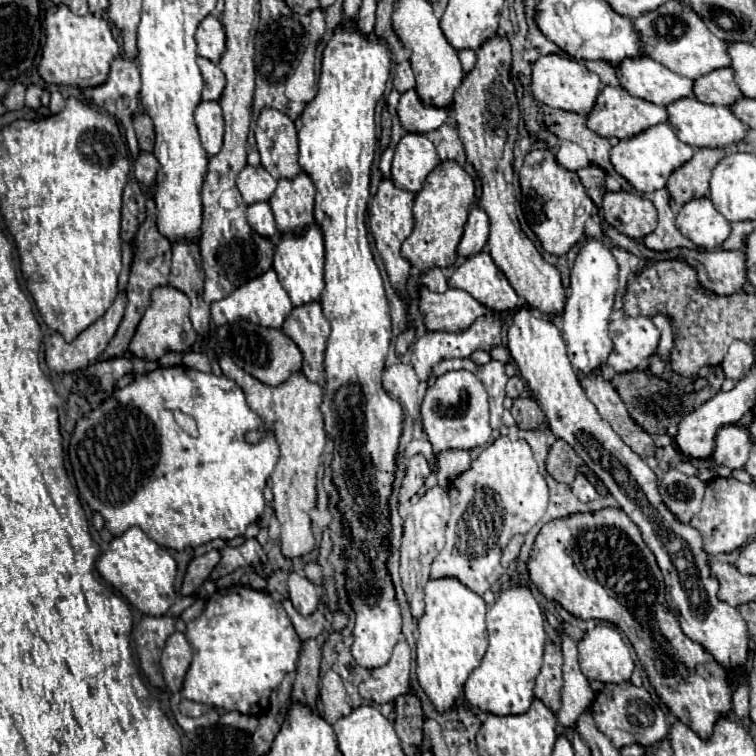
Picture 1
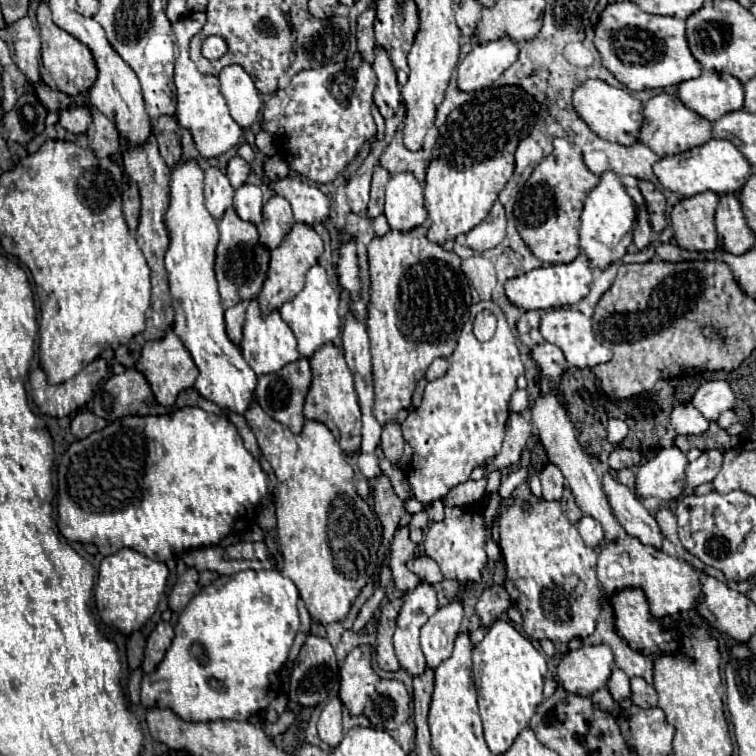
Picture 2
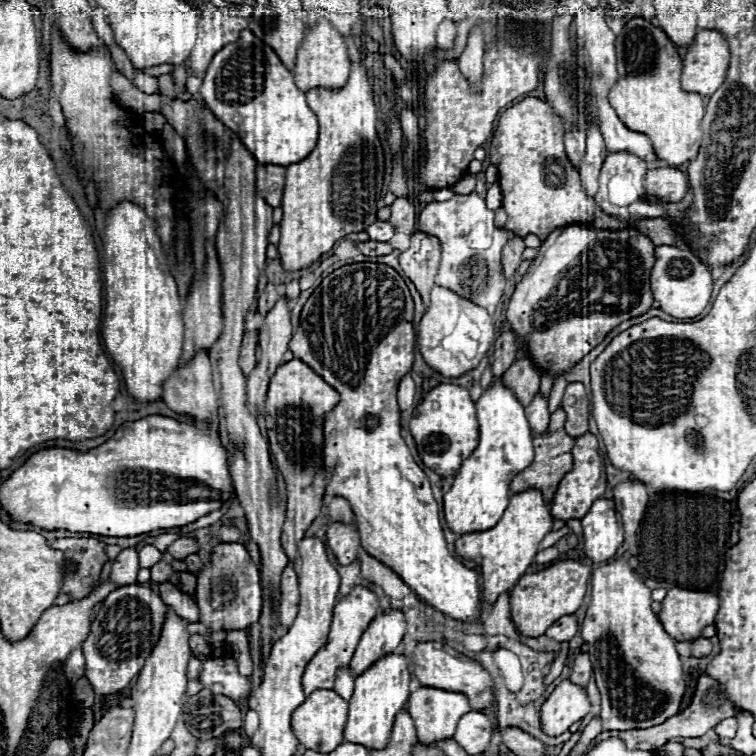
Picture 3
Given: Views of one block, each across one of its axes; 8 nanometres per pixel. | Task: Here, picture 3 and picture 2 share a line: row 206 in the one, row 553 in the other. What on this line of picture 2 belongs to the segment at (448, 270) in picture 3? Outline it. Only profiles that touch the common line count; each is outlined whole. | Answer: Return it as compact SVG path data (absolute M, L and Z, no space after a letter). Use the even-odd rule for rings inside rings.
M446 506L446 516L442 522L432 522L428 526L428 534L424 540L424 552L434 562L438 562L442 576L456 580L460 584L468 582L480 582L482 570L488 566L490 558L486 556L486 540L488 540L488 528L484 524L484 514L476 506L472 508L458 508L458 506Z

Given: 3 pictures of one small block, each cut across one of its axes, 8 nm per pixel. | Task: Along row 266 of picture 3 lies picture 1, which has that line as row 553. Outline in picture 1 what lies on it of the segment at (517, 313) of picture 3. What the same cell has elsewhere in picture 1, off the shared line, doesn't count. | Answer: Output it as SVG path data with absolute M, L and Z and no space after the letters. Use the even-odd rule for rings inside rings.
M602 508L598 512L570 514L566 518L556 518L554 522L544 524L530 552L528 574L530 582L548 600L556 600L572 616L580 620L608 620L618 626L634 646L636 656L644 666L650 684L660 696L660 700L680 722L690 726L690 730L694 730L702 740L710 738L714 722L718 722L718 718L728 716L728 712L732 710L732 692L736 690L738 682L732 682L730 670L720 666L710 652L706 652L700 644L694 644L682 632L676 614L668 608L664 594L664 578L656 564L656 558L644 544L638 526L620 508Z

